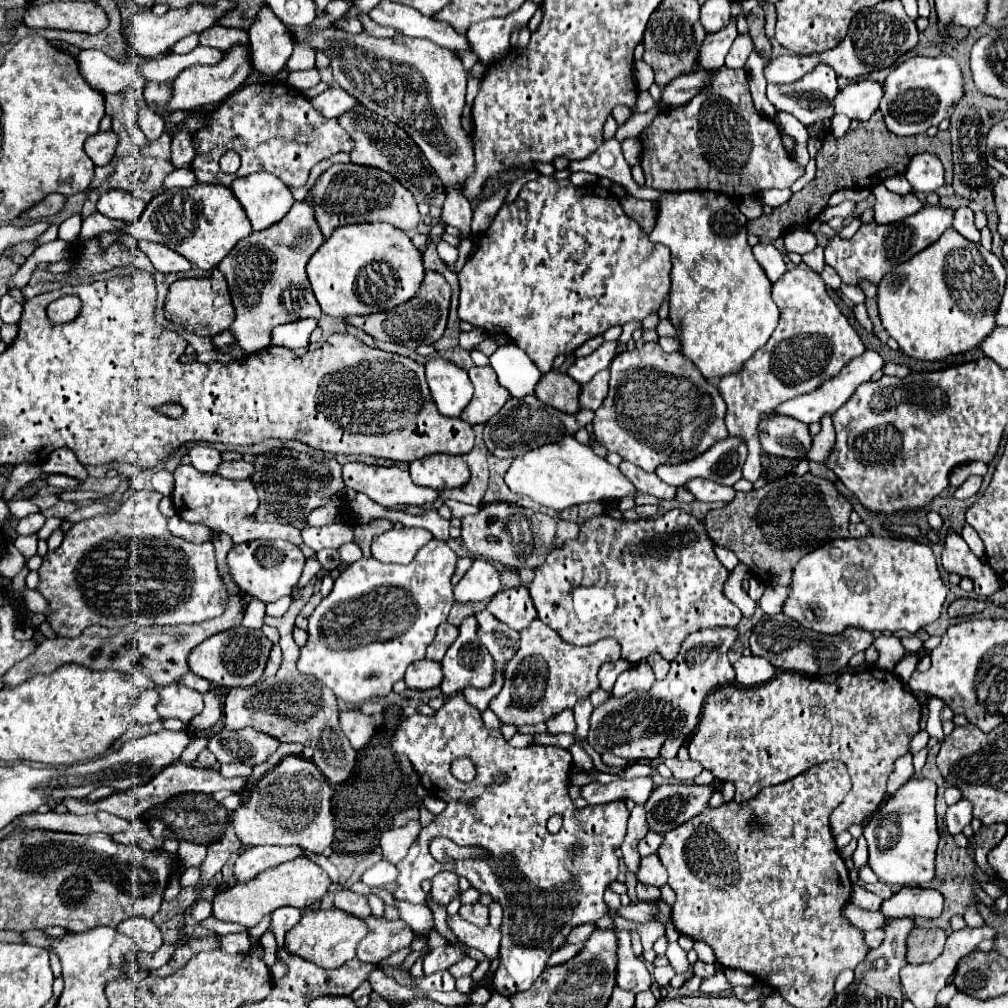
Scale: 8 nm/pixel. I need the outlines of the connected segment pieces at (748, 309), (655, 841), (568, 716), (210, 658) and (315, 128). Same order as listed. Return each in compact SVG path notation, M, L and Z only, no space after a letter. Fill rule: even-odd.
M691 190L691 192L669 192L659 200L659 214L657 214L657 224L653 228L653 232L649 234L651 242L663 244L671 250L671 262L673 262L673 270L671 270L671 294L669 294L669 320L673 322L675 330L677 330L677 340L681 344L681 354L685 358L689 358L699 372L705 378L721 378L727 374L737 374L739 370L743 370L743 364L769 340L771 332L777 328L779 322L779 308L775 306L775 302L771 300L771 282L769 278L763 274L763 268L757 264L757 260L753 258L751 246L747 244L747 218L737 210L737 202L723 194L723 192L707 192L707 190Z
M649 832L641 842L639 842L639 854L641 856L649 856L649 854L655 854L657 848L661 846L661 840L663 836L661 834L655 834L655 832Z
M563 710L561 714L557 714L555 718L547 720L547 730L549 734L573 734L575 730L575 720L573 720L573 710Z
M235 626L231 630L213 634L211 638L203 640L189 652L187 664L189 670L197 676L209 680L211 684L223 688L239 688L239 686L253 686L267 664L267 656L271 650L271 640L261 630L247 630L243 626Z
M271 82L271 84L249 84L249 86L243 86L237 92L233 92L225 102L221 102L209 114L207 126L201 126L193 134L193 148L195 148L195 158L193 158L191 170L195 172L195 178L201 184L223 184L223 186L229 186L235 178L249 176L253 172L265 170L265 172L271 172L277 178L281 178L287 186L299 188L299 186L307 184L311 168L317 166L321 160L327 160L329 156L333 156L337 152L351 152L353 140L337 124L335 118L325 118L323 114L319 114L301 92L297 92L295 88L291 88L285 82ZM227 150L235 150L241 156L241 168L235 174L225 174L219 168L219 158Z

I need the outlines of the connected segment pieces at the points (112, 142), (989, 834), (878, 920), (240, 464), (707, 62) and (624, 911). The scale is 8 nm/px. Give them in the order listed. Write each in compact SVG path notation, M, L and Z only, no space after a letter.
M97 132L85 142L85 152L95 166L105 166L111 162L117 146L117 136L113 132Z
M999 822L999 824L991 824L991 826L981 826L981 828L973 834L973 838L969 840L969 846L973 848L973 854L975 854L975 862L981 866L983 872L995 874L995 872L991 870L991 866L987 864L987 852L989 852L991 848L995 848L995 846L1003 840L1005 834L1007 834L1007 824Z
M849 902L843 910L843 916L853 924L857 926L859 930L863 932L869 932L869 930L883 930L885 922L887 922L887 916L883 916L881 912L869 912L869 910L863 910L859 906L855 906L853 902Z
M223 460L219 464L217 474L223 478L233 478L233 480L245 480L251 476L253 464L245 462L245 460Z
M731 18L725 28L719 32L707 34L701 50L699 50L699 60L701 68L719 68L725 62L725 56L733 44L733 38L737 36L737 20Z
M640 902L636 905L622 906L619 908L619 915L635 922L653 922L655 906L650 902Z

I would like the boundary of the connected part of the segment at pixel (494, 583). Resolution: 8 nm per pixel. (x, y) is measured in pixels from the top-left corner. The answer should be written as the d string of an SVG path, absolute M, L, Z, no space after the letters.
M475 558L473 566L467 570L467 574L461 578L461 582L453 588L455 600L459 600L459 602L489 600L499 590L501 590L499 572L485 558Z

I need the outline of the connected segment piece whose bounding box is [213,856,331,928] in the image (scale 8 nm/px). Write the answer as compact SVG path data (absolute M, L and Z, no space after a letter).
M301 856L301 858L295 858L291 862L281 864L277 868L261 872L251 882L235 884L233 888L217 892L213 898L213 916L217 920L243 924L247 928L257 926L263 916L271 914L273 910L277 910L281 906L307 908L313 902L319 902L327 894L329 886L331 886L331 878L327 876L327 872L319 864L309 860L307 856Z

